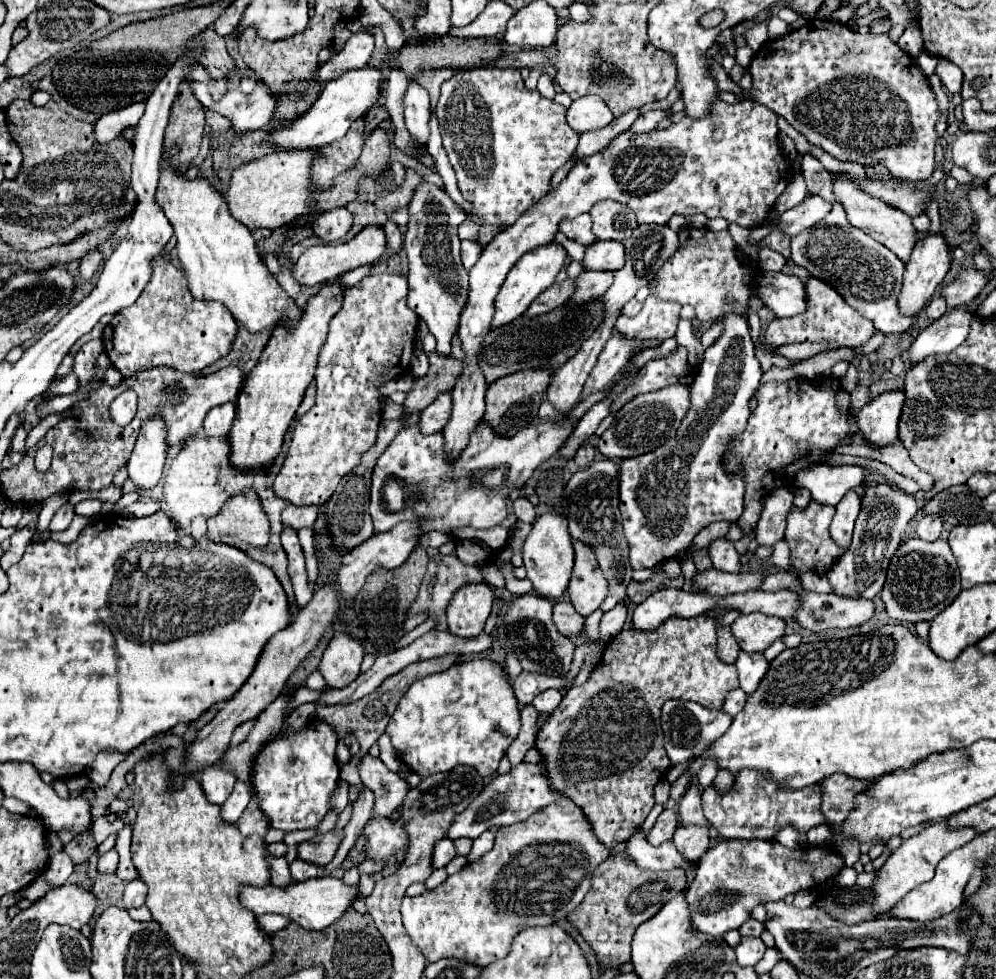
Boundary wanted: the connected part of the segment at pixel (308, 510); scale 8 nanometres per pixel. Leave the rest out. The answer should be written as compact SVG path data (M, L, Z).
M287 504L287 508L283 510L283 524L297 532L301 528L313 528L319 512L321 512L319 506L291 506L291 504Z

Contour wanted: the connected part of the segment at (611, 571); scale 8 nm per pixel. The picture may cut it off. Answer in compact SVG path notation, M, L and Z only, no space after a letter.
M595 460L589 468L583 468L571 476L557 506L557 510L565 514L569 520L571 536L587 544L595 552L599 568L603 568L603 574L607 576L609 594L599 606L603 612L615 608L617 602L625 598L625 588L631 582L631 574L633 574L633 568L629 566L629 560L627 560L627 540L623 536L621 514L619 514L619 478L617 476L619 476L617 462Z

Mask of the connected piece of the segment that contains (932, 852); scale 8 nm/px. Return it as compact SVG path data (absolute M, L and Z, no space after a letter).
M943 820L943 822L931 824L931 826L923 828L921 832L913 834L911 838L903 840L903 844L897 850L893 850L893 854L887 858L887 862L875 872L875 880L871 884L873 912L877 916L885 916L907 892L911 892L911 888L915 888L917 884L923 884L923 882L933 878L935 868L941 862L941 858L945 858L955 848L971 842L973 838L975 838L975 830L973 828L949 830L947 828L947 820Z

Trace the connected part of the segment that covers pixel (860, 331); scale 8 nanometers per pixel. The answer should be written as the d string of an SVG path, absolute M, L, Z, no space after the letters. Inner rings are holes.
M809 278L807 282L807 298L809 308L805 314L793 318L775 318L767 328L767 344L793 344L793 342L815 342L815 340L835 340L841 346L853 348L867 342L875 334L875 326L871 320L865 320L859 312L855 312L829 284Z

